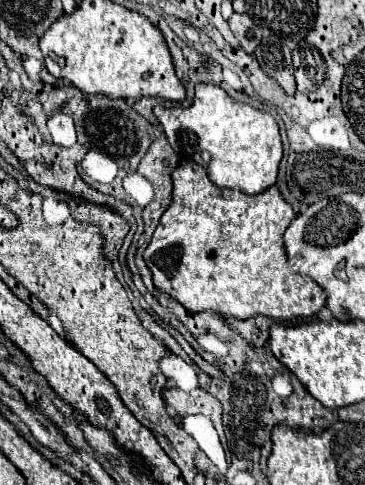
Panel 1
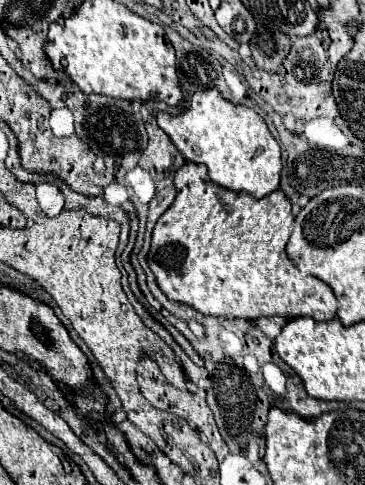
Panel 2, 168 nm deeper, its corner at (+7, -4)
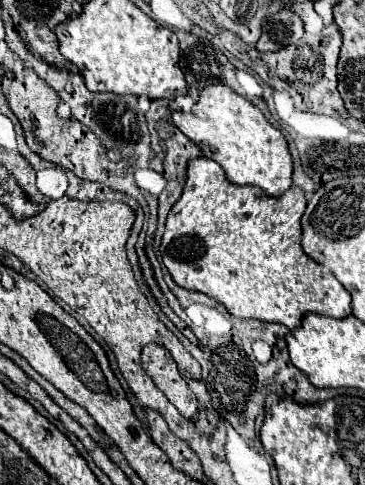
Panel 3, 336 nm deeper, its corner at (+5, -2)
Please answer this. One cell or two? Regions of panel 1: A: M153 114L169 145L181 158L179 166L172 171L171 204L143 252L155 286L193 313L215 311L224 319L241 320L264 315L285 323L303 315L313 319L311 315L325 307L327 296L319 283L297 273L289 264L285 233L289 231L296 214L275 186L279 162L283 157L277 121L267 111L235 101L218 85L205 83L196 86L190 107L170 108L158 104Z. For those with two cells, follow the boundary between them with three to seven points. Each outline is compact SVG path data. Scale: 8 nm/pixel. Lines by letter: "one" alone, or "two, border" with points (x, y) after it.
A: two, border (181, 160), (192, 159), (200, 164), (208, 178), (219, 187), (256, 193), (274, 186)

